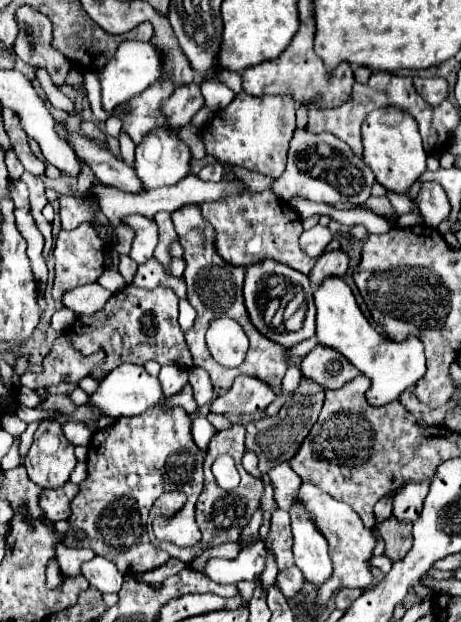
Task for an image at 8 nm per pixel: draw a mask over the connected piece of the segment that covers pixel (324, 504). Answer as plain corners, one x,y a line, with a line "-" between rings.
302,482
300,486
300,492
298,492
298,500
304,504
306,512
310,514
314,526
322,532
322,536
328,540
328,554
332,558
332,564
334,564
334,574
330,578
330,582
326,582
320,590
318,590
318,596
316,596
316,606
324,606
330,596
342,588
342,586
348,586
348,588
362,588
366,590
372,582
372,574
370,574
370,566
368,566
368,558
372,556
372,548
376,544
374,540
374,534
372,530
368,530
360,516
346,504
346,502
340,502
340,500
334,500
328,492
324,492
320,486
316,484
308,484
308,482

